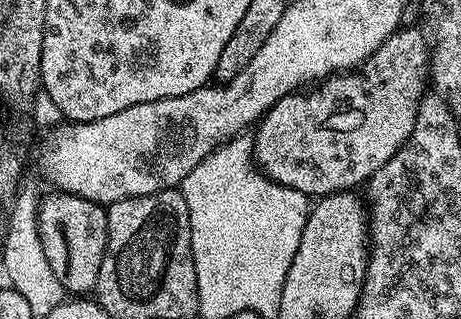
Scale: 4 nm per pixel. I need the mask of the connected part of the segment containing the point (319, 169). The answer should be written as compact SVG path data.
M402 27L388 37L360 67L322 80L319 87L317 87L321 89L315 90L314 93L298 91L296 93L289 93L283 99L279 99L279 103L275 103L269 108L269 112L261 118L255 129L257 137L255 136L255 140L253 141L253 151L257 168L260 169L266 177L269 177L273 181L278 181L280 185L286 185L295 191L303 191L310 199L320 199L332 193L347 193L356 190L358 188L356 185L364 186L369 178L375 175L375 171L379 171L385 166L387 159L391 159L405 146L407 139L411 135L411 131L415 127L415 119L419 115L421 100L425 98L427 90L430 88L431 41L424 32L422 33L423 34L417 29Z

